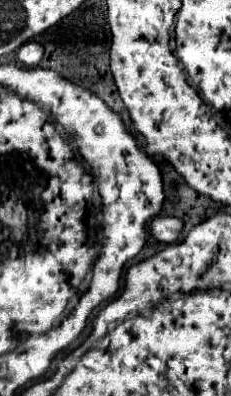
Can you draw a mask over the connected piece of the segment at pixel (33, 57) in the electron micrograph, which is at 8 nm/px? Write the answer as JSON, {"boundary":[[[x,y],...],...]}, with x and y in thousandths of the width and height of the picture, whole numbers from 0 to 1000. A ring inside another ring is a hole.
{"boundary":[[[117,106],[108,116],[82,121],[74,146],[82,146],[82,157],[91,157],[100,167],[143,172],[143,167],[160,167],[160,162],[177,157],[177,146],[186,146],[186,116],[177,116],[169,106]]]}

